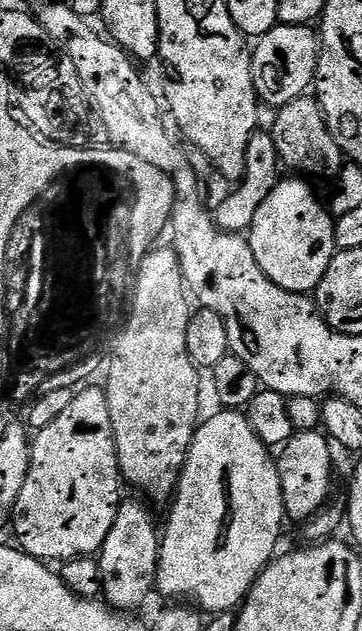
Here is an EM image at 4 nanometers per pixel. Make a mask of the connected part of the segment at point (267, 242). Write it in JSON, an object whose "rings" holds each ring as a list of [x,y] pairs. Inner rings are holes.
{"rings":[[[302,177],[283,178],[272,189],[268,201],[260,205],[252,221],[248,238],[250,248],[260,269],[280,289],[299,293],[313,292],[320,285],[328,265],[332,265],[334,246],[334,221],[327,204],[318,200],[318,195]]]}

